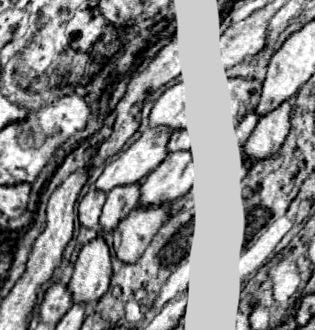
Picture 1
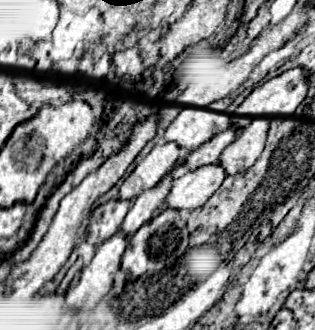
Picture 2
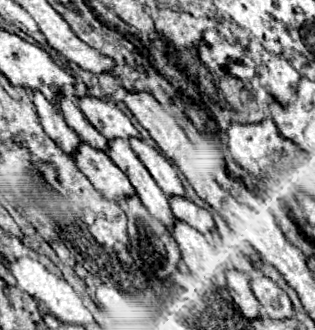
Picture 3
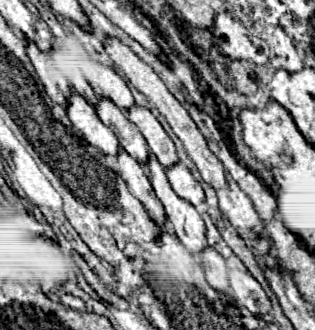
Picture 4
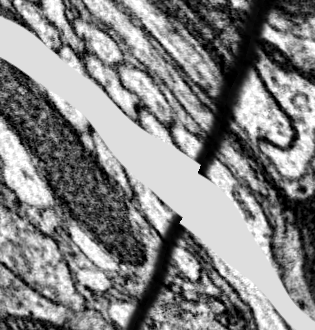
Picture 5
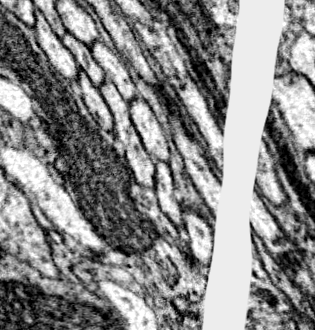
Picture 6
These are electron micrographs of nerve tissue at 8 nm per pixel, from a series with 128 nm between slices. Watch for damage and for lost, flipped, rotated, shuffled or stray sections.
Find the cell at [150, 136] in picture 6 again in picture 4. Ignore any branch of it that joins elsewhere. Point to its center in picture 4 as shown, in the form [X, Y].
[187, 187]

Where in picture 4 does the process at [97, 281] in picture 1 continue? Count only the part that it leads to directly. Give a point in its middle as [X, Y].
[190, 229]

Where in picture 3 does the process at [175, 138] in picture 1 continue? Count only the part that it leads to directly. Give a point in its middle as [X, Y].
[77, 122]

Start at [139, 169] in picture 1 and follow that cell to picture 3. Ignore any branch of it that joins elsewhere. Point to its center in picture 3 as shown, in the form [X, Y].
[164, 174]

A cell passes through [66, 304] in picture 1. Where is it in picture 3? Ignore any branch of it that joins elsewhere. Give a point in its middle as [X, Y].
[276, 303]

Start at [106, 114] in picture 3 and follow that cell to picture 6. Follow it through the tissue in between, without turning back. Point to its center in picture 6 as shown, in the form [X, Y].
[79, 24]

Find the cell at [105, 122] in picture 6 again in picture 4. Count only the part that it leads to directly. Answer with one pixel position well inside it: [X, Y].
[133, 173]

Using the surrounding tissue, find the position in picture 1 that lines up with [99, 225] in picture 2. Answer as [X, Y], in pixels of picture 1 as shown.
[92, 197]

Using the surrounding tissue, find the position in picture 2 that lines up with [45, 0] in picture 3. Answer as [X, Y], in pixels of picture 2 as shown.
[271, 18]

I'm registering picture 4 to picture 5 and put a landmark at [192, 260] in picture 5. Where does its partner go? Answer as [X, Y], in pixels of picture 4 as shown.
[237, 271]

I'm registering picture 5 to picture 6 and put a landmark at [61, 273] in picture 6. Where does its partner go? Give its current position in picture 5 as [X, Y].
[84, 301]

